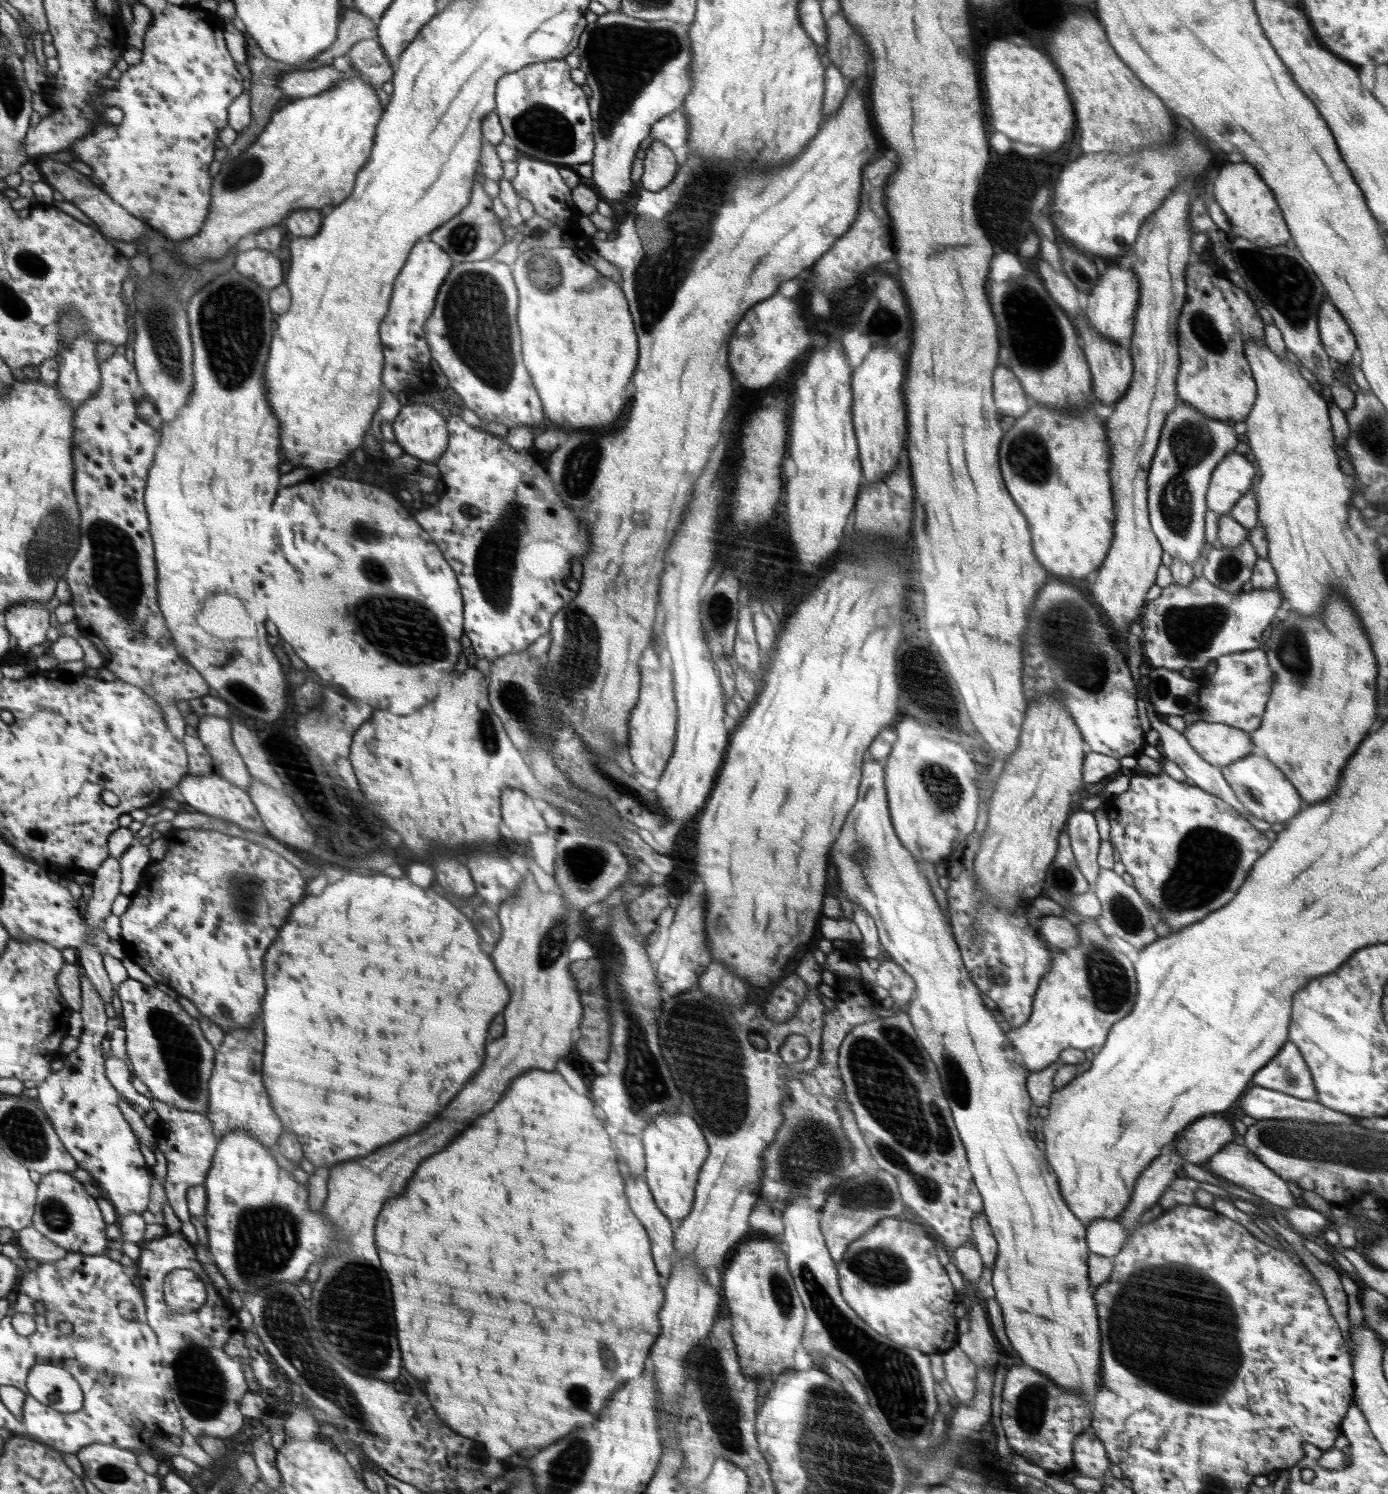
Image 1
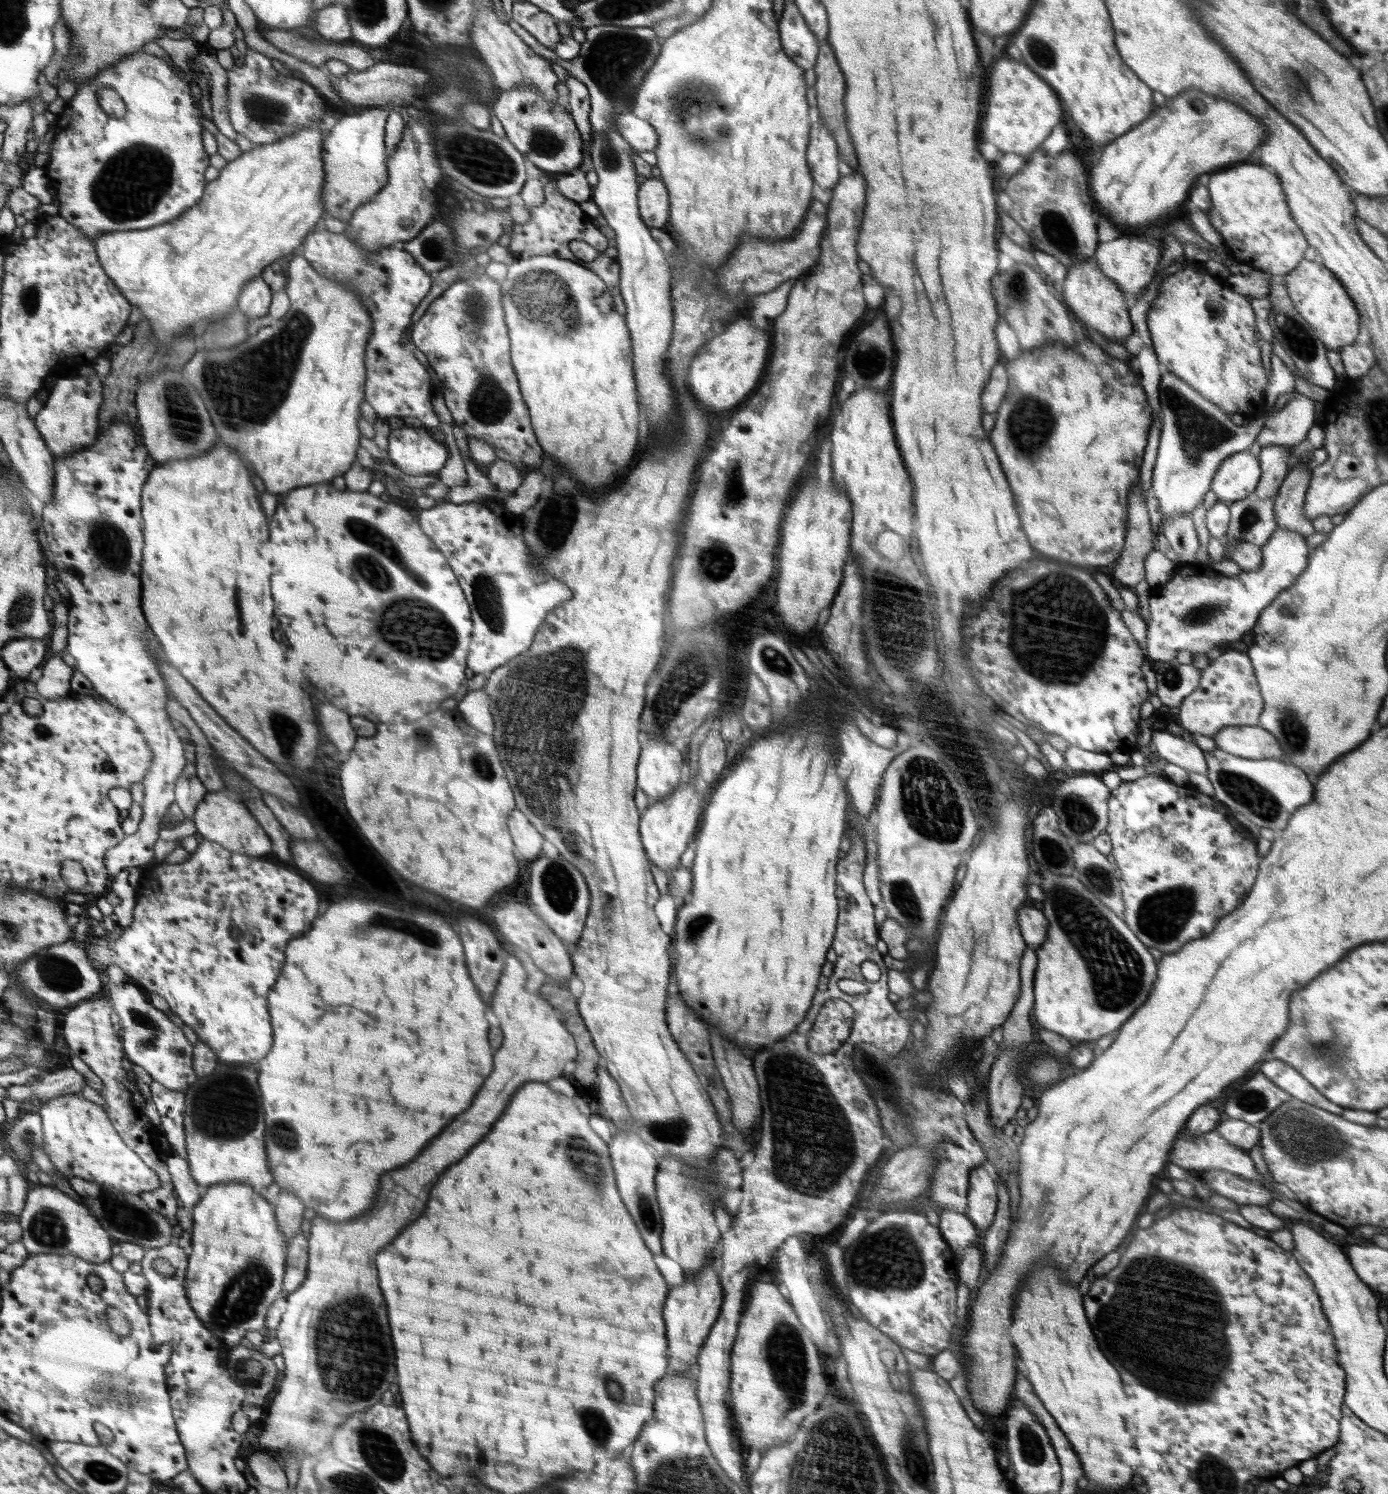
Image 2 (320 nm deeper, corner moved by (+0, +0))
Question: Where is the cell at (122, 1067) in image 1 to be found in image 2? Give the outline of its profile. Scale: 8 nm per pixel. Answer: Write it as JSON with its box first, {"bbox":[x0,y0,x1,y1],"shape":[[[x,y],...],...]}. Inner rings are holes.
{"bbox":[5,1068,86,1103],"shape":[[[66,1068],[66,1070],[56,1070],[54,1074],[48,1073],[48,1076],[44,1074],[40,1080],[32,1079],[25,1085],[12,1085],[7,1088],[5,1098],[11,1098],[19,1103],[32,1098],[48,1101],[65,1094],[80,1093],[84,1085],[86,1082],[81,1073]]]}

